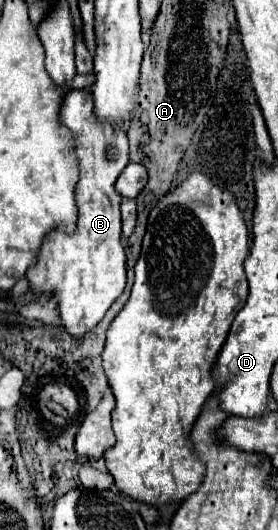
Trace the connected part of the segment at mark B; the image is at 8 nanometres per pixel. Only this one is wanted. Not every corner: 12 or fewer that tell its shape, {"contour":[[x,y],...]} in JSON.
{"contour":[[89,90],[61,122],[79,158],[75,230],[51,230],[27,270],[75,338],[125,288],[121,126]]}

